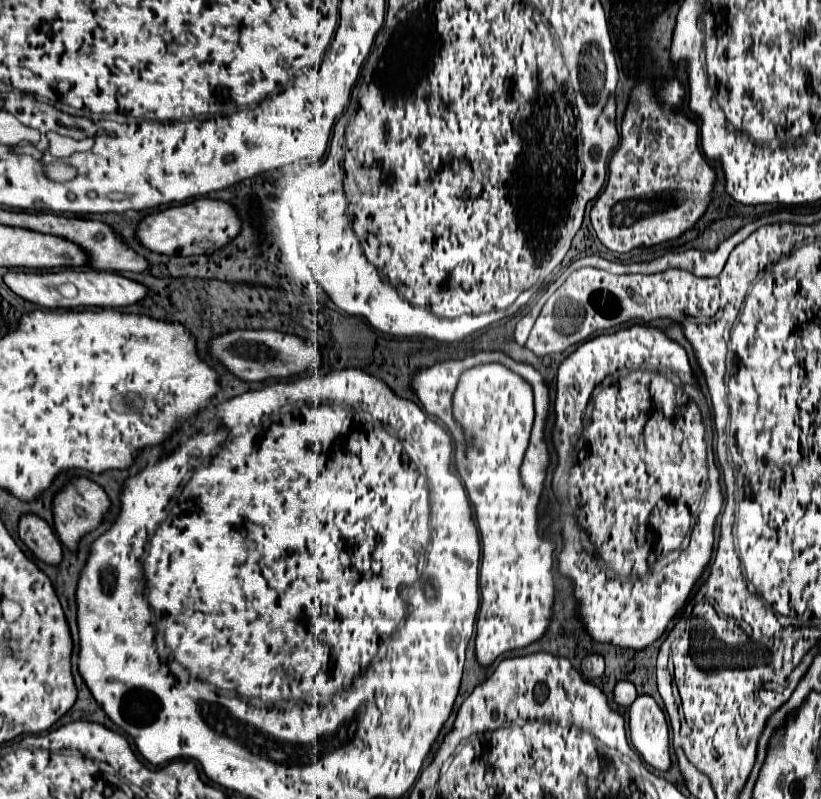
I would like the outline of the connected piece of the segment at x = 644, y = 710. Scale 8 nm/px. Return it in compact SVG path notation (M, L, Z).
M648 694L638 696L628 708L630 740L642 760L658 770L670 766L670 738L666 716Z

